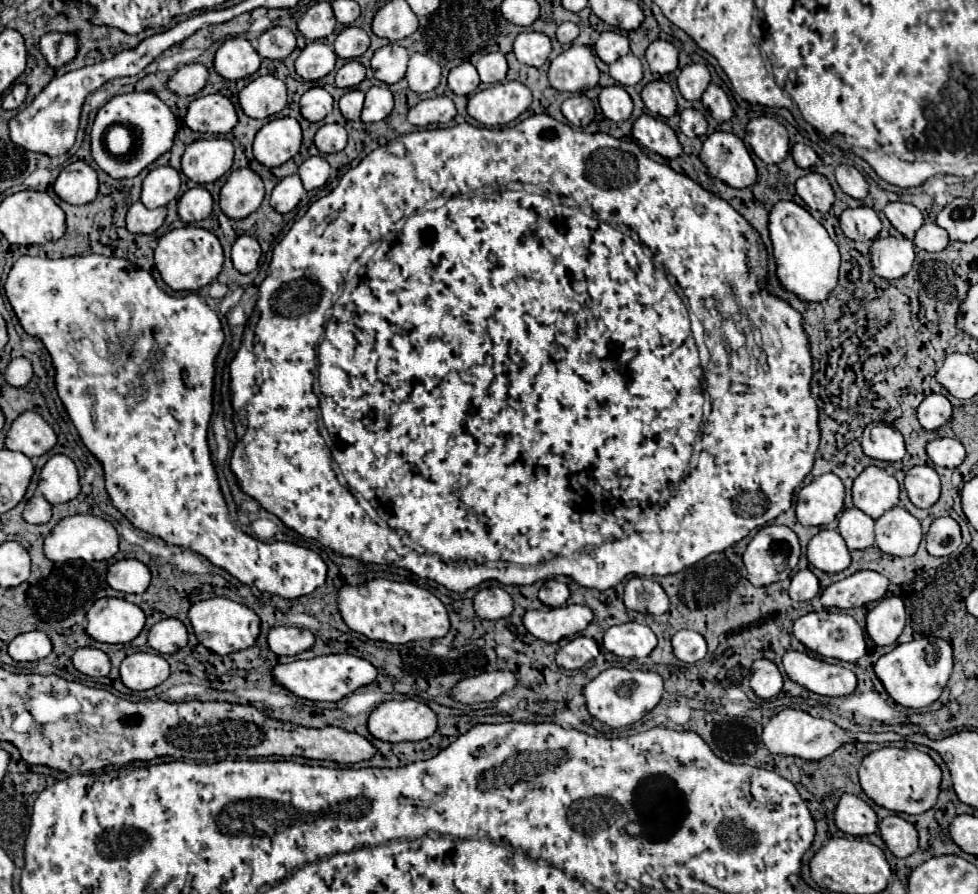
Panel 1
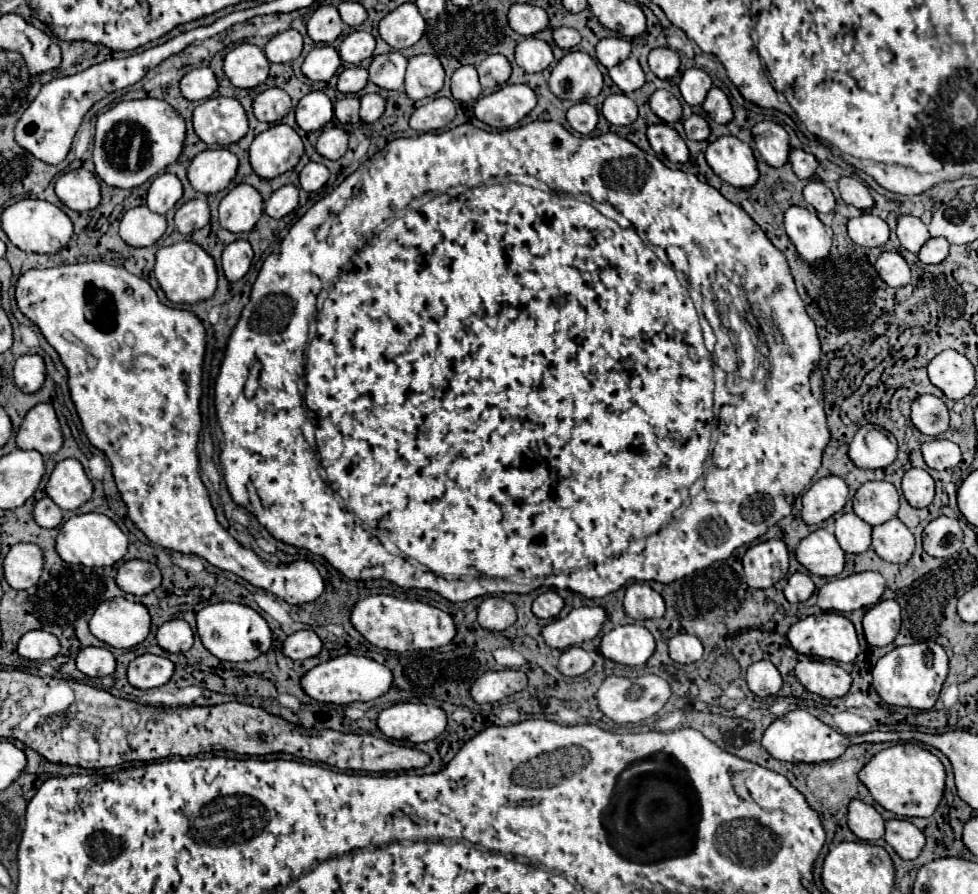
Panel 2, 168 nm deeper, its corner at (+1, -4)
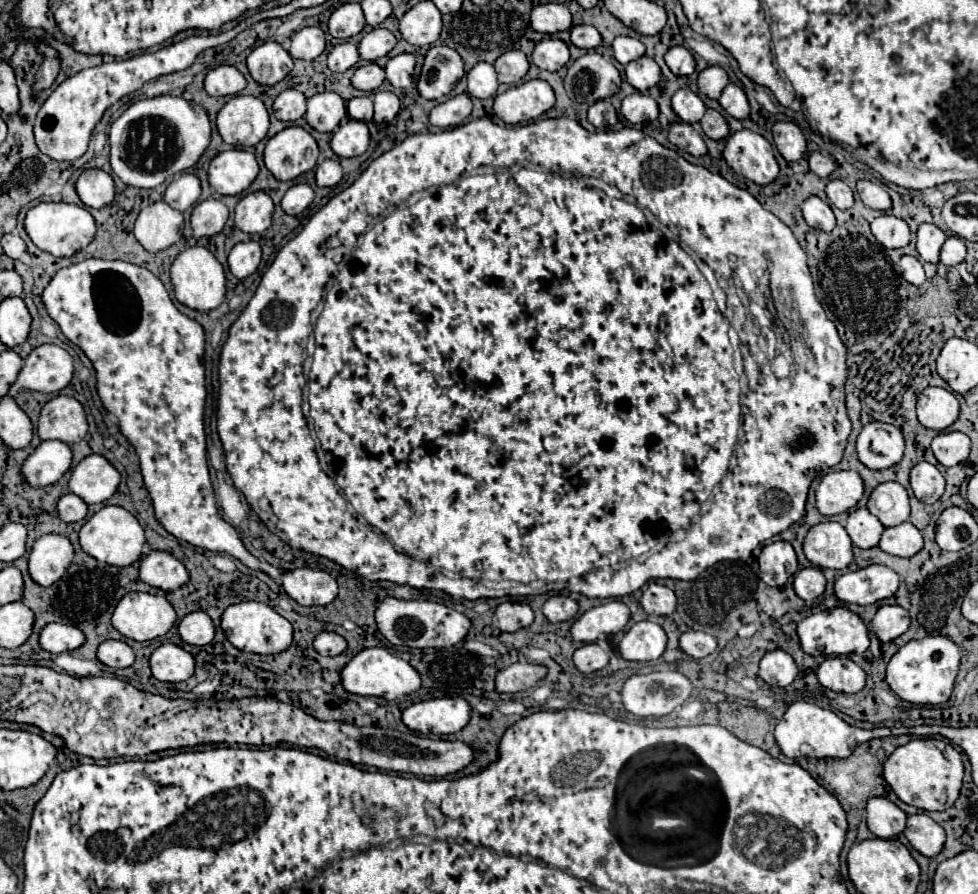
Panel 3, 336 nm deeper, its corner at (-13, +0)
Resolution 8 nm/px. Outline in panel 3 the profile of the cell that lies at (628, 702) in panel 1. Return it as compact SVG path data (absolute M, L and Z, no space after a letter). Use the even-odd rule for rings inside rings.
M678 671L632 675L620 695L626 711L638 717L662 717L680 707L692 691L692 683Z

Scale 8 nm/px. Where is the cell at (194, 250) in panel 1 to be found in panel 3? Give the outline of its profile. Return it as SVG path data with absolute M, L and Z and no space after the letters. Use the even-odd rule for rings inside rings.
M194 245L194 247L186 247L184 251L180 251L178 257L172 263L170 275L172 275L172 285L174 285L176 299L182 305L190 307L190 309L212 311L212 309L216 309L224 301L224 295L226 295L224 267L206 247Z

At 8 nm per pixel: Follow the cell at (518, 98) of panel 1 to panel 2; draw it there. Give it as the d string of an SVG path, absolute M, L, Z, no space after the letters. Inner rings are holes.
M504 85L500 91L480 97L474 115L494 129L506 129L524 119L534 107L536 93L528 85Z

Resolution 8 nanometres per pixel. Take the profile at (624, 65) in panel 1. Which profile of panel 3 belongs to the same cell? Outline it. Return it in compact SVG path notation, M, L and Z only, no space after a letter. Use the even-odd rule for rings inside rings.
M646 55L626 65L626 81L640 93L646 93L650 87L654 87L660 81L660 75L662 73L656 61Z

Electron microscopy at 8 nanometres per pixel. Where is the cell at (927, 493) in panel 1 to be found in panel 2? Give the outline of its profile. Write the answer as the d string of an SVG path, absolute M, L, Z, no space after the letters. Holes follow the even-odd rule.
M908 469L902 477L902 493L912 507L928 507L934 499L934 479L924 469Z

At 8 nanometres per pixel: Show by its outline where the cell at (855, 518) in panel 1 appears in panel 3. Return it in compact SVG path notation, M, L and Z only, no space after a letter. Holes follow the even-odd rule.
M856 509L848 515L846 531L856 547L872 549L878 545L884 527L882 523L878 523L878 517L870 515L868 509Z

